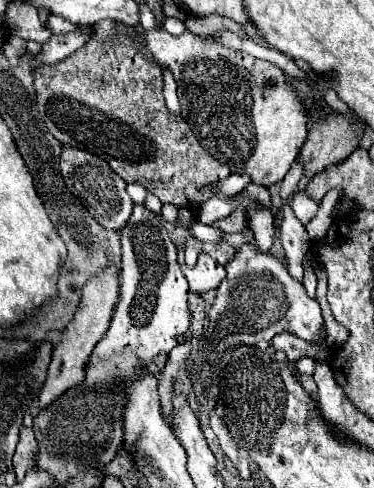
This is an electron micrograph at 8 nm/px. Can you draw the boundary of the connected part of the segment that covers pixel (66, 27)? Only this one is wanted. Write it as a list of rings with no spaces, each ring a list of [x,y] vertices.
[[[49,16],[47,20],[47,28],[51,30],[51,34],[67,34],[67,32],[75,32],[77,28],[69,20],[61,20],[57,16]]]

